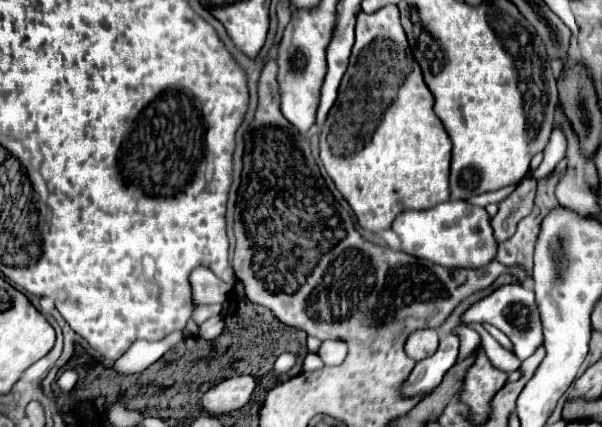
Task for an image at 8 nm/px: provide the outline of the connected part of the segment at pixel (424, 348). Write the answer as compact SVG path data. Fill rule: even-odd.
M418 330L408 338L406 354L414 360L424 360L438 350L438 342L440 338L436 336L436 330Z

